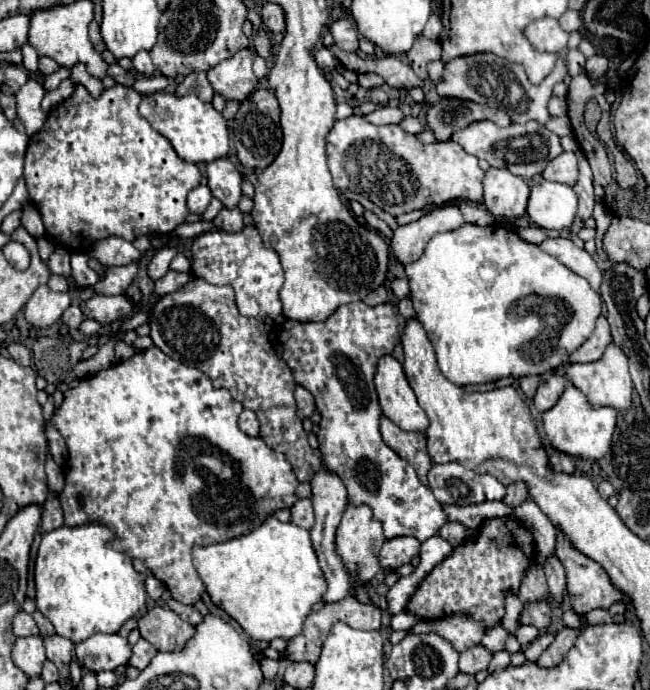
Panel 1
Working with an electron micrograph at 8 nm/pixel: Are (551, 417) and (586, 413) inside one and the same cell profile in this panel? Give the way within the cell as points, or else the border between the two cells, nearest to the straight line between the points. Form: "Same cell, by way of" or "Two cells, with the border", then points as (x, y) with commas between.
Same cell, by way of (569, 418)

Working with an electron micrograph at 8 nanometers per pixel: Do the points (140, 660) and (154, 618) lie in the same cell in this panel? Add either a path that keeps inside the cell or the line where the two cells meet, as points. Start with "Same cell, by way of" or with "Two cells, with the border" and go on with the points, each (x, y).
Two cells, with the border (141, 638), (146, 639), (149, 643), (151, 643), (151, 645), (153, 645), (153, 647), (155, 647), (155, 649), (157, 649), (158, 652)

